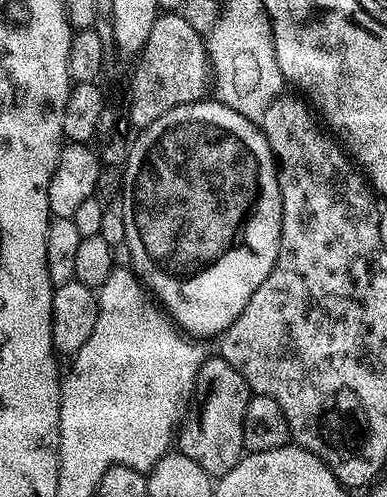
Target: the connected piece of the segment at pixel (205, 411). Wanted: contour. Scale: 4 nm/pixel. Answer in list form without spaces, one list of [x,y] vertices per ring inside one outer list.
[[[212,354],[204,361],[200,368],[198,381],[198,404],[200,400],[200,420],[196,416],[189,415],[183,421],[178,432],[178,448],[186,454],[186,458],[194,458],[202,470],[206,470],[209,476],[219,478],[225,476],[234,466],[238,466],[241,456],[245,455],[244,446],[244,419],[246,418],[246,406],[254,393],[248,387],[246,378],[230,362],[226,362],[219,354]]]

